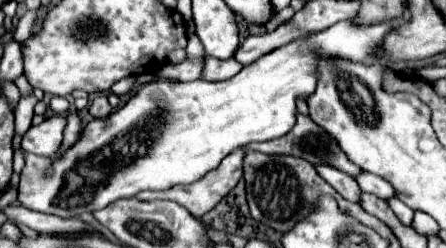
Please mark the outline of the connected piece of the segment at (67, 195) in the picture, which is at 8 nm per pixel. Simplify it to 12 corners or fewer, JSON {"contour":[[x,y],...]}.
{"contour":[[340,21],[222,81],[152,81],[18,201],[64,219],[192,183],[296,123],[320,55],[372,61]]}

